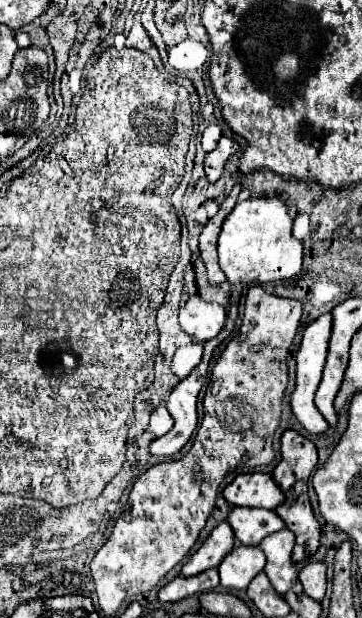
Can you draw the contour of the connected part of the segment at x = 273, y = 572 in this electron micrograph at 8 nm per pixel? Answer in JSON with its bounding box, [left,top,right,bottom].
[259,529,301,595]

